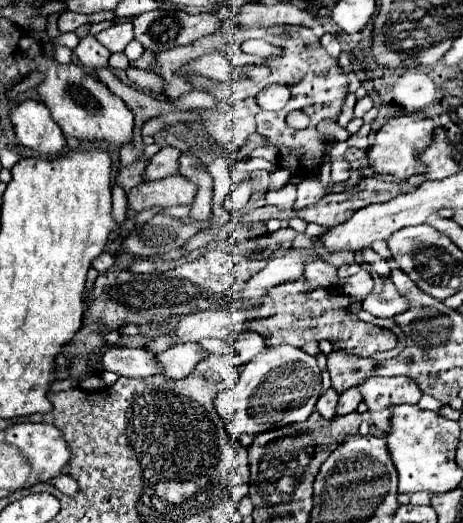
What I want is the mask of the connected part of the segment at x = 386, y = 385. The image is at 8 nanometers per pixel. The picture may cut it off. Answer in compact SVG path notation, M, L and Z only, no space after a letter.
M370 376L358 384L358 390L368 406L372 424L382 432L388 432L388 404L416 404L422 396L416 382L408 376Z

